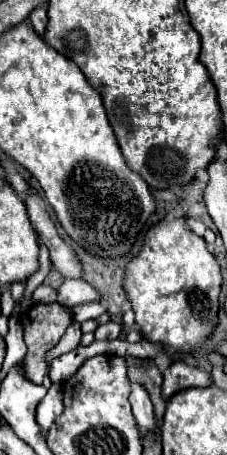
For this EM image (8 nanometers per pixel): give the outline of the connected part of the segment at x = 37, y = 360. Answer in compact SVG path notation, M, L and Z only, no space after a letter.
M60 303L34 305L28 311L28 317L22 319L24 341L28 347L28 353L24 357L24 371L32 383L42 383L44 375L48 373L46 353L60 341L70 323L72 313Z

